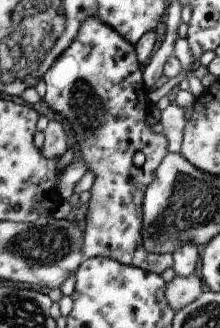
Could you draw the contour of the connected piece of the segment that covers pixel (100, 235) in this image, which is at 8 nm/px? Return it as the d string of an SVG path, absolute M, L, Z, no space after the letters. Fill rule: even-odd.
M86 18L80 24L76 40L68 46L68 50L64 50L54 60L54 64L48 68L42 79L46 84L46 94L43 99L50 109L65 117L79 146L80 162L88 164L88 170L94 172L96 176L89 190L91 196L85 216L84 240L80 248L82 256L85 259L103 256L161 275L173 265L173 254L170 252L155 254L144 250L142 200L148 184L152 184L154 174L169 150L167 138L152 130L153 121L149 119L152 116L153 104L148 100L148 94L152 90L146 89L144 84L143 69L140 68L135 45L126 42L116 30L112 30L108 24L104 24L98 18ZM138 151L145 155L145 162L140 167L133 162L133 156Z

